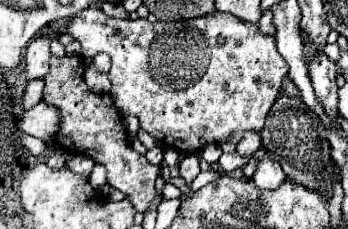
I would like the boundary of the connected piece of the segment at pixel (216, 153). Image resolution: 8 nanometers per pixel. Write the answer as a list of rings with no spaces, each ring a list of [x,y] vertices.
[[[209,144],[205,148],[201,149],[199,155],[201,154],[201,158],[206,160],[208,163],[217,162],[220,156],[222,155],[222,150],[217,144]]]

